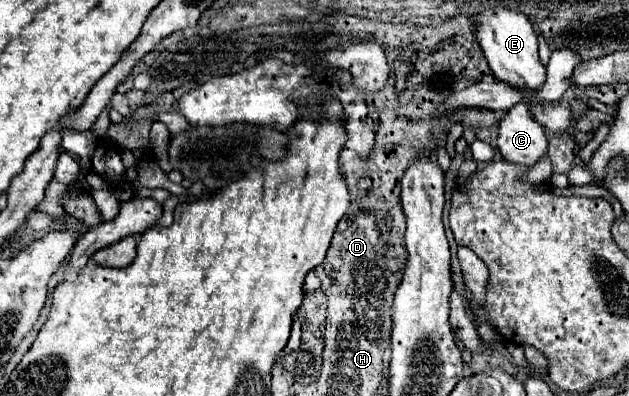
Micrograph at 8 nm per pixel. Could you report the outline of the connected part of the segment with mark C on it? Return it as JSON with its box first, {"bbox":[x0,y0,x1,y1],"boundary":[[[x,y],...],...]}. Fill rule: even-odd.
{"bbox":[497,102,547,168],"boundary":[[[519,102],[505,112],[503,120],[499,122],[497,148],[503,160],[511,164],[523,164],[527,168],[547,156],[545,130],[531,120],[527,104]]]}

